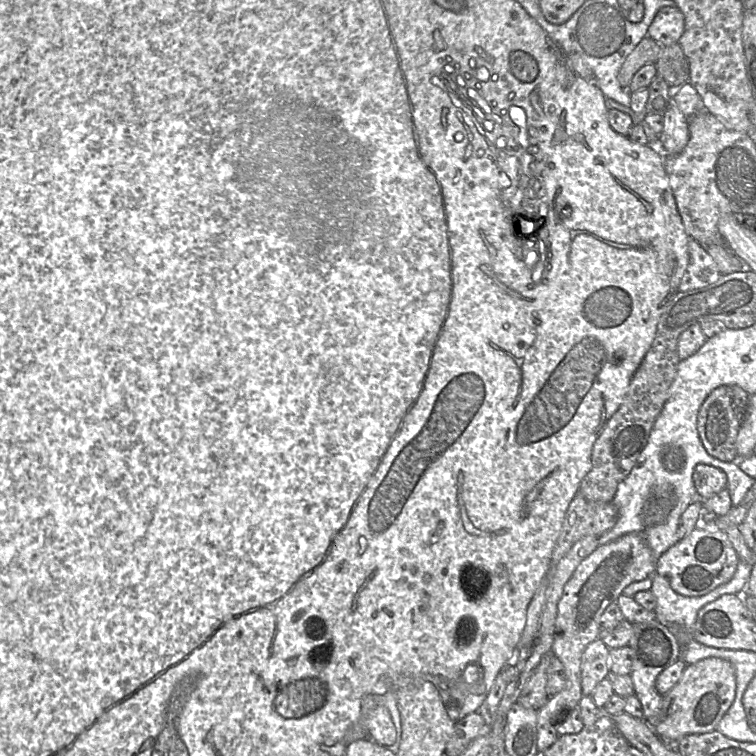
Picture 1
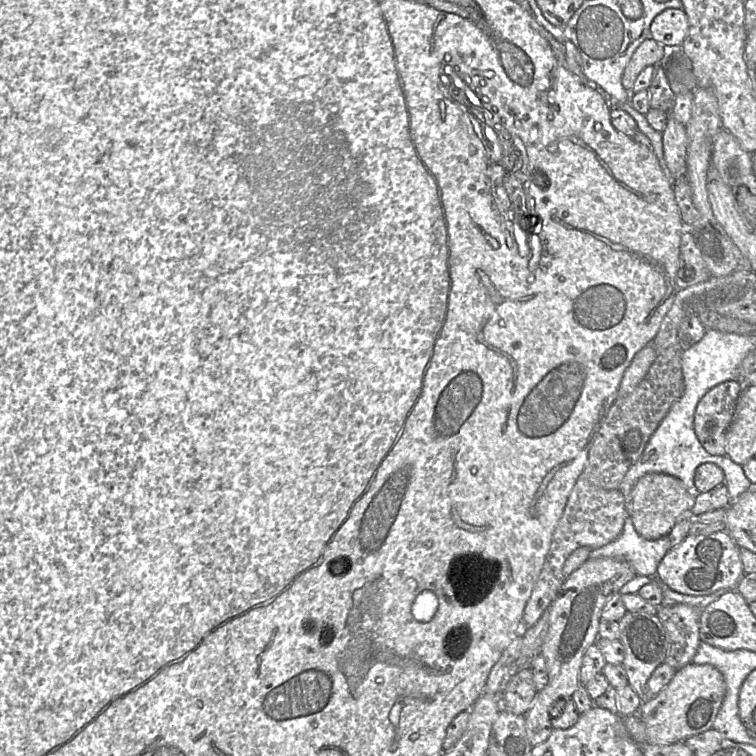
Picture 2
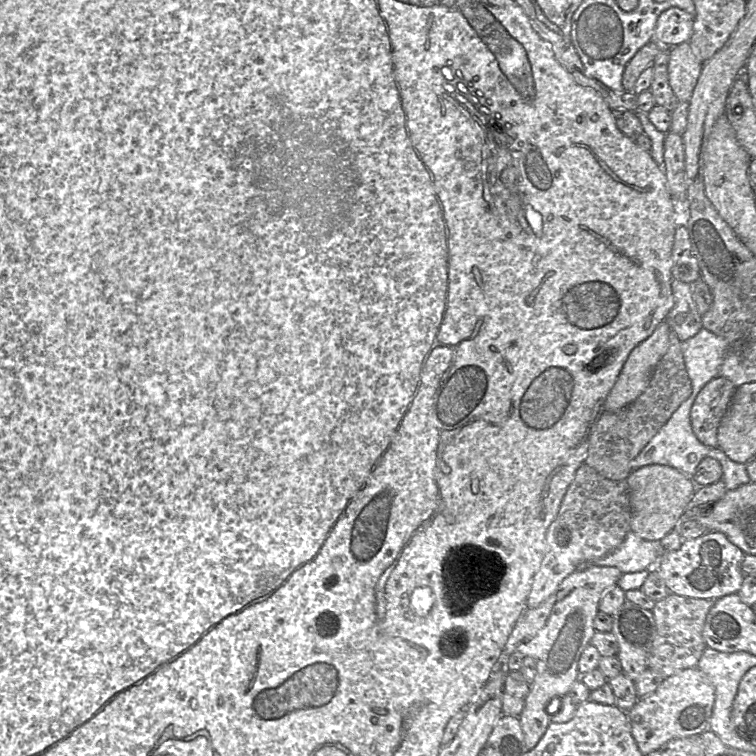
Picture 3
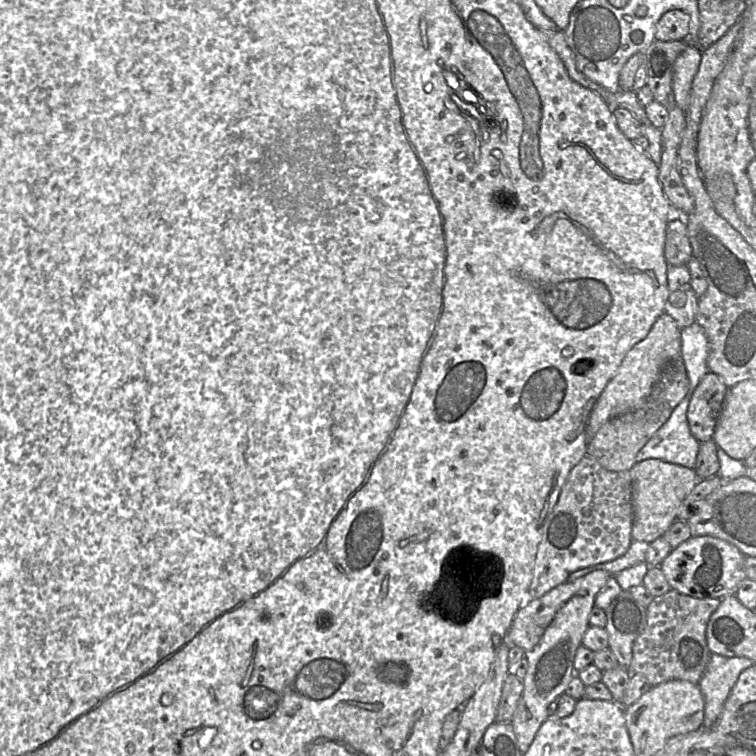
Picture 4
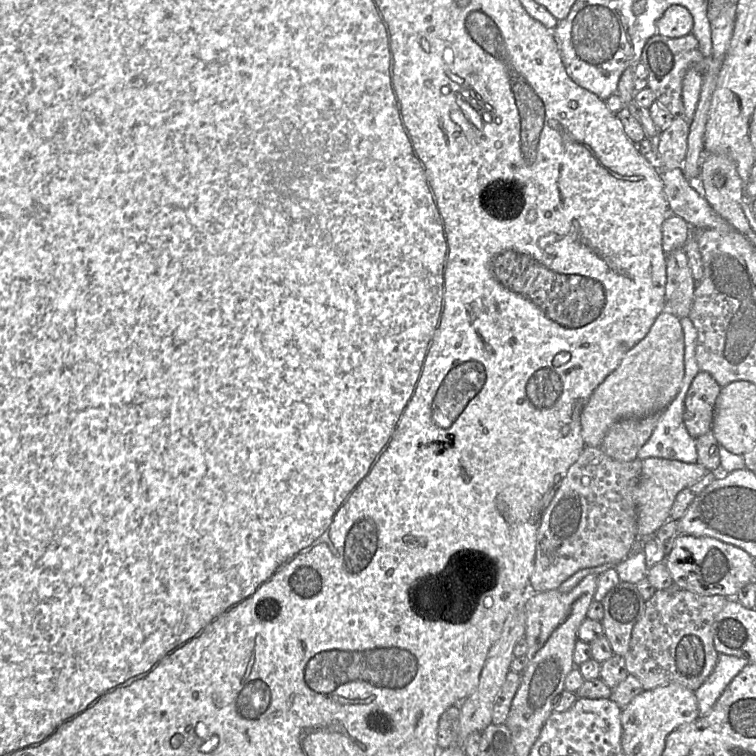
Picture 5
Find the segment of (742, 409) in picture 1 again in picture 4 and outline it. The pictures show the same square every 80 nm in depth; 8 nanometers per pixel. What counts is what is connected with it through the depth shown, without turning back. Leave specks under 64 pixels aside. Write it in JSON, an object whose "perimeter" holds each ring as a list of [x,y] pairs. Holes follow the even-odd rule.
{"perimeter":[[[707,372],[695,388],[687,410],[691,434],[700,443],[713,438],[728,387],[718,375]]]}

